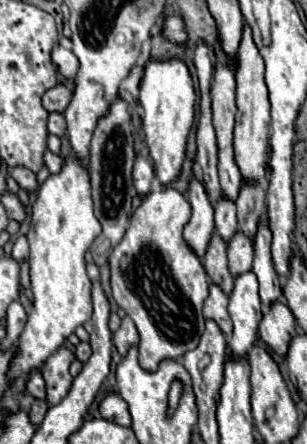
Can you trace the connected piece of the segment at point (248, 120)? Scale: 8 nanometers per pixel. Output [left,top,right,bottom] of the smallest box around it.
[235,26,269,180]

